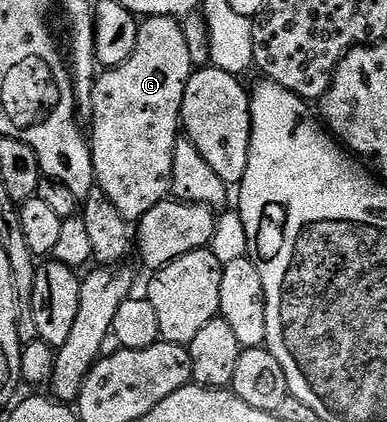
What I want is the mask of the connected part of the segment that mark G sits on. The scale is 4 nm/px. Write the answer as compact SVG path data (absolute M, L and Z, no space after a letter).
M148 17L139 24L136 35L136 51L124 63L120 63L114 69L108 69L97 74L94 89L90 93L88 108L90 108L90 129L88 125L88 140L90 143L90 154L94 164L94 180L97 188L108 195L116 211L124 215L126 220L134 223L144 216L152 207L156 207L161 201L167 200L172 193L172 174L174 171L174 148L180 139L180 122L182 120L182 104L184 103L184 87L188 87L188 79L196 62L190 54L190 45L186 42L186 33L181 29L179 22L173 17Z

